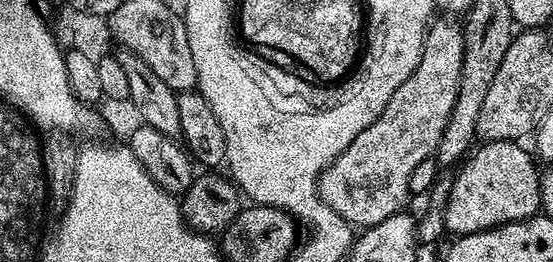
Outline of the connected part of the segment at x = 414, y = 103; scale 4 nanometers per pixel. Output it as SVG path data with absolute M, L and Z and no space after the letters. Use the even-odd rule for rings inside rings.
M442 18L446 20L435 19L433 23L427 27L426 37L424 38L424 46L420 54L420 62L416 66L416 70L412 70L412 74L404 82L404 86L400 86L400 90L396 90L396 94L392 94L392 98L388 98L388 106L384 106L384 110L380 114L380 118L376 118L376 122L372 122L372 126L368 126L368 130L360 130L360 134L356 134L356 138L352 138L352 142L348 146L348 150L341 152L331 164L328 165L320 174L318 179L318 196L322 201L336 214L340 214L340 218L344 218L344 222L348 222L355 229L365 230L376 226L380 222L384 222L384 218L392 218L395 214L403 211L407 207L406 199L411 199L409 190L409 178L412 170L415 169L420 162L435 155L441 135L444 134L444 128L448 124L449 115L452 114L453 103L456 102L458 90L458 77L461 74L462 54L463 54L463 29L457 24L454 25L450 18Z

